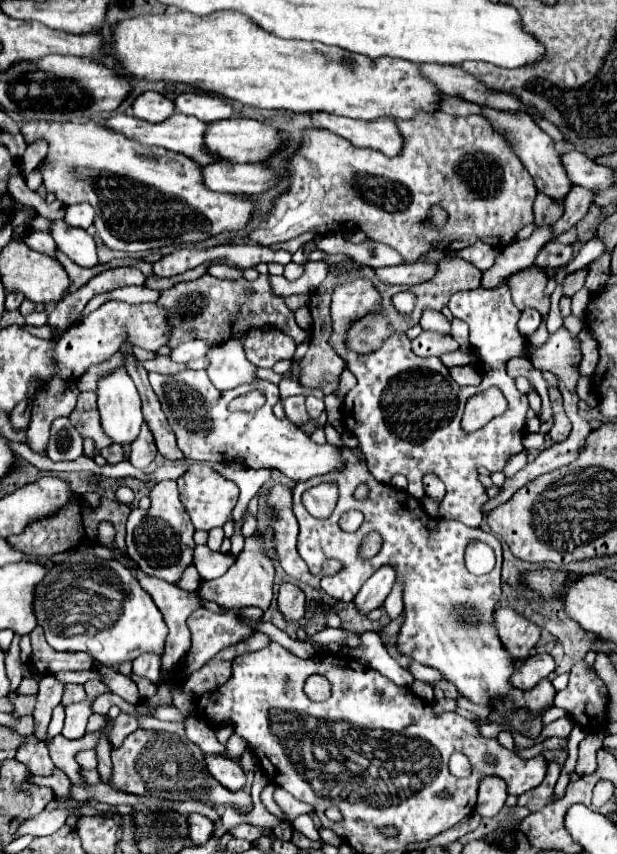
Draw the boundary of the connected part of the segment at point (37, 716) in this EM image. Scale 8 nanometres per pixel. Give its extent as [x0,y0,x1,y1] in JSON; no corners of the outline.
[34,677,64,729]

